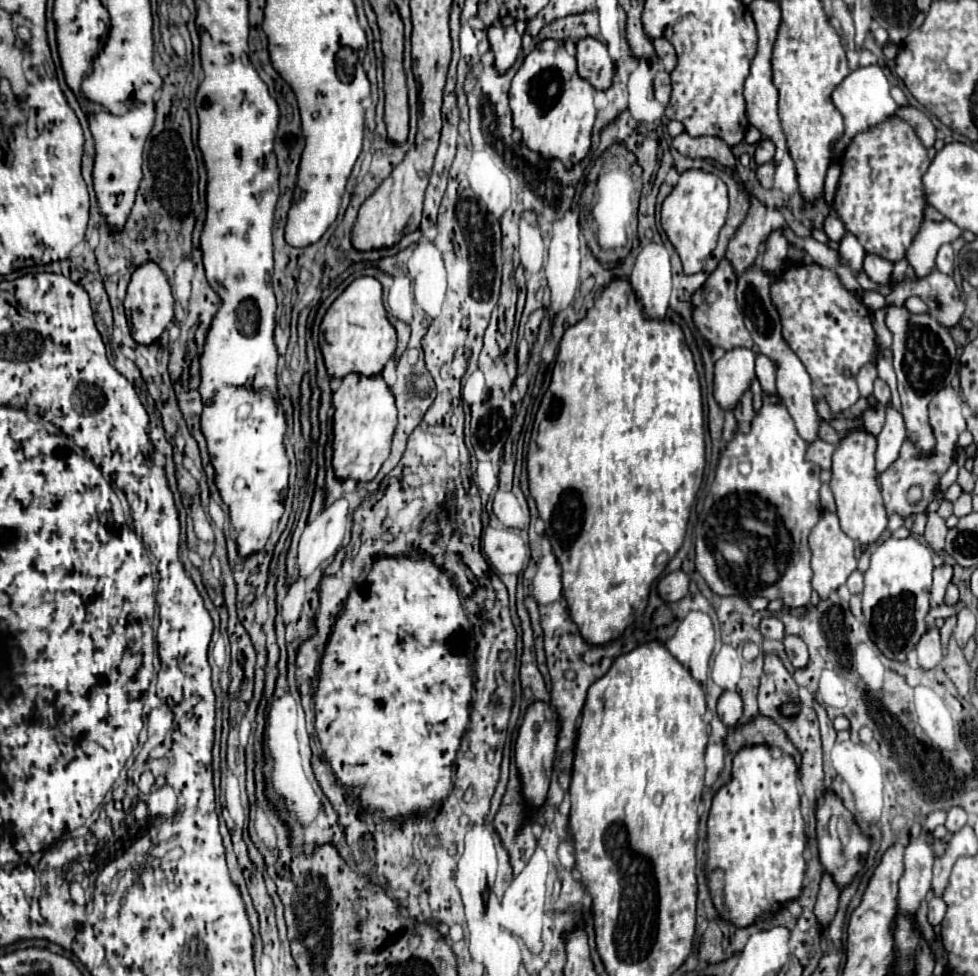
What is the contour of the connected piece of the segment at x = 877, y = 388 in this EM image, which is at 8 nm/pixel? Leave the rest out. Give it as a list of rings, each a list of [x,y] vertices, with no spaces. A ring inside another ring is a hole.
[[[876,378],[876,382],[874,382],[874,398],[876,398],[878,402],[882,402],[882,404],[888,404],[888,402],[890,402],[890,388],[888,388],[888,384],[886,384],[884,380],[880,380],[880,378]]]

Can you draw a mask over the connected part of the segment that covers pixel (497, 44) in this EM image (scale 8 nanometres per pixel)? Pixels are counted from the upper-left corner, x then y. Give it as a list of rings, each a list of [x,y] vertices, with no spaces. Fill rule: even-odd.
[[[490,26],[488,28],[488,40],[490,40],[490,50],[494,52],[494,66],[498,72],[506,72],[518,58],[520,54],[520,34],[516,32],[514,26]]]

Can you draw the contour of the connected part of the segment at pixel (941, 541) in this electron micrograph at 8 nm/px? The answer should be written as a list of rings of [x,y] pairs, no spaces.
[[[936,512],[928,514],[928,524],[926,524],[925,527],[924,537],[926,544],[928,544],[936,554],[942,554],[942,552],[944,552],[947,533],[948,528],[946,528],[944,520],[942,520]]]

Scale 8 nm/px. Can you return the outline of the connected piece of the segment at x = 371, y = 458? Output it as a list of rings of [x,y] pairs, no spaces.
[[[350,374],[342,380],[340,388],[332,396],[334,406],[334,452],[332,466],[334,476],[338,480],[356,480],[370,482],[384,460],[390,454],[392,434],[398,424],[398,410],[394,404],[394,396],[382,376],[358,376]]]

